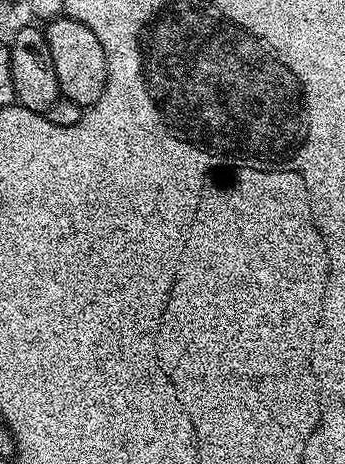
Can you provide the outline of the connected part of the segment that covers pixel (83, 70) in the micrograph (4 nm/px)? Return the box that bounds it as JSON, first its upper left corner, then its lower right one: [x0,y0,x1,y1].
[45,17,107,109]

